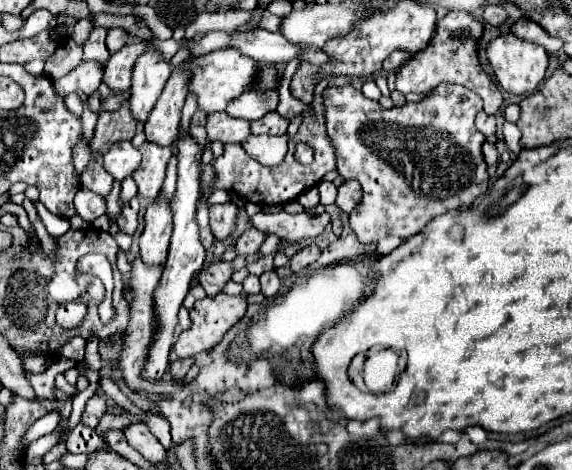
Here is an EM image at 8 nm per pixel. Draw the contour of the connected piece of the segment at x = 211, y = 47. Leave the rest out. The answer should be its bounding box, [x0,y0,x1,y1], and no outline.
[186,31,232,57]

